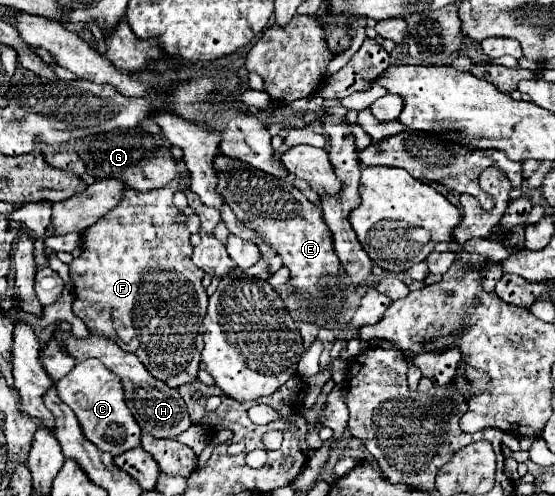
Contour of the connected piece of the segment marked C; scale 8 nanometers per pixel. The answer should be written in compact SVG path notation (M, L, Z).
M90 358L78 362L60 382L56 382L56 392L62 402L66 402L84 430L84 436L98 446L102 452L110 452L112 456L124 454L140 444L140 426L136 424L134 416L130 414L124 402L124 390L120 378L112 374L104 364Z

